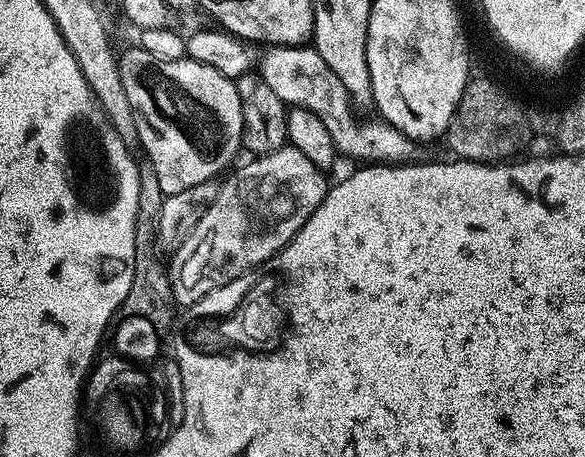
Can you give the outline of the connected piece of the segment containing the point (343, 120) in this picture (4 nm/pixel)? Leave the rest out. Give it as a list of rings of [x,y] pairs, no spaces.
[[[273,46],[267,52],[258,63],[259,76],[265,78],[283,104],[313,110],[313,114],[325,122],[325,130],[329,130],[329,138],[333,138],[333,146],[340,157],[348,156],[351,160],[359,160],[355,162],[367,164],[409,164],[420,159],[420,141],[410,140],[382,118],[358,120],[355,117],[351,109],[353,97],[314,46]]]

